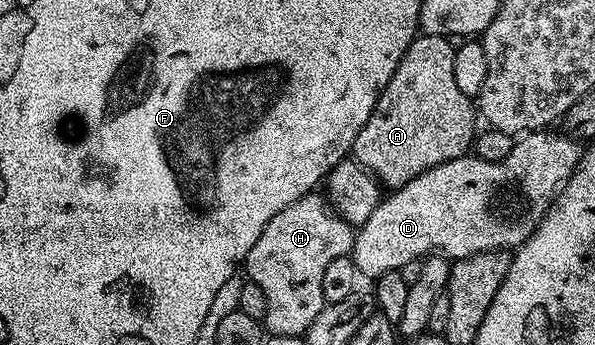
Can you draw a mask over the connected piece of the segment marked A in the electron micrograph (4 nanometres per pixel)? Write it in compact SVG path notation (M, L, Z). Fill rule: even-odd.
M420 33L416 36L405 56L401 56L401 64L397 64L397 72L385 84L380 92L375 110L369 116L365 128L357 132L357 140L353 157L361 163L364 170L387 188L398 188L409 184L409 180L417 180L421 172L429 172L429 168L437 168L437 164L445 164L449 160L464 157L472 149L477 133L477 110L472 99L457 88L457 80L453 80L453 56L455 46L441 36Z

